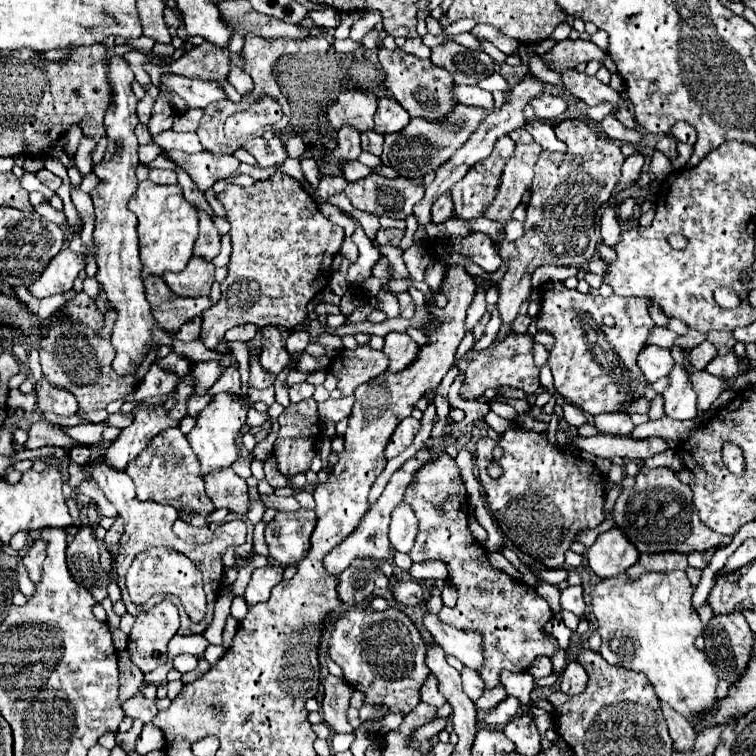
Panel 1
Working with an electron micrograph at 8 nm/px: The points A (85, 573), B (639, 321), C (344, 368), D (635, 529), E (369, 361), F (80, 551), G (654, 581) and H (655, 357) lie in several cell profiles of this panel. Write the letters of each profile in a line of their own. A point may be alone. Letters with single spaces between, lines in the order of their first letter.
A F
B
C E
D
G
H

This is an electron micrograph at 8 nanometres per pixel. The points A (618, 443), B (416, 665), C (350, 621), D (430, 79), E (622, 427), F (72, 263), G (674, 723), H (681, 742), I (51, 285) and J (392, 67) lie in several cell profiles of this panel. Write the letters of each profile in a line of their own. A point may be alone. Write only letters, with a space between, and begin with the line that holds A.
A
B C
D J
E
F I
G H

